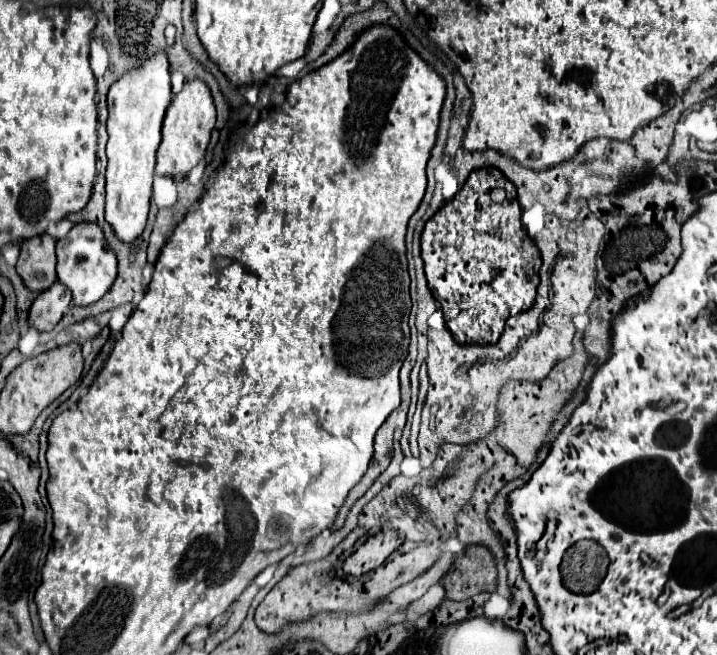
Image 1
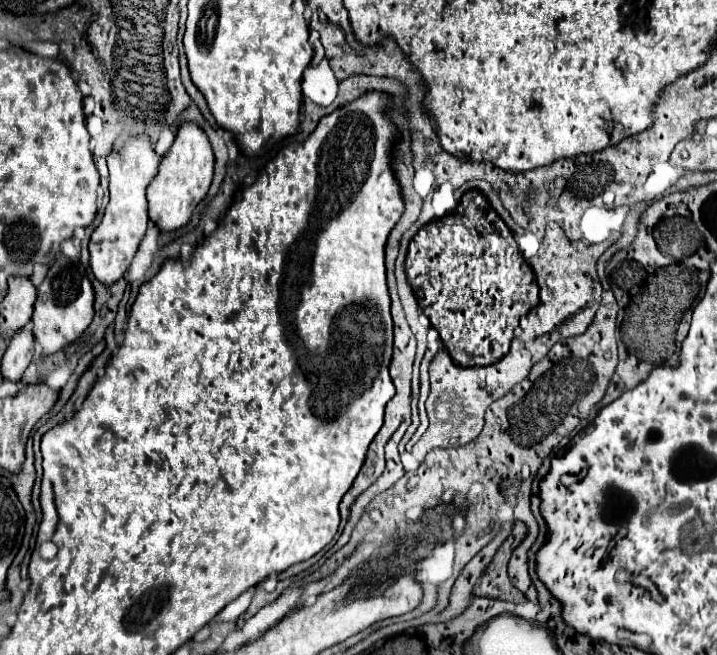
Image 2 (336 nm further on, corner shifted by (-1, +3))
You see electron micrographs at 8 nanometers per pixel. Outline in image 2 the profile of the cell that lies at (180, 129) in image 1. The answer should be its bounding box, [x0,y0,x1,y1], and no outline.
[148,123,214,231]

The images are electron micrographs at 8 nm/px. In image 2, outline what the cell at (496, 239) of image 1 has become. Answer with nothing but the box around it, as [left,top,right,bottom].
[404,191,538,367]

